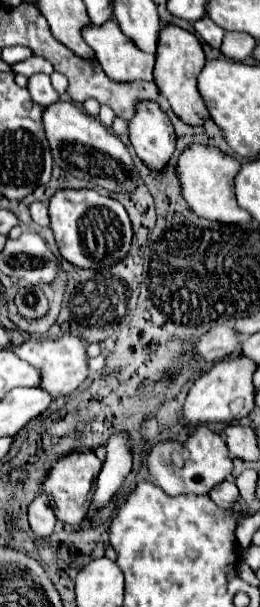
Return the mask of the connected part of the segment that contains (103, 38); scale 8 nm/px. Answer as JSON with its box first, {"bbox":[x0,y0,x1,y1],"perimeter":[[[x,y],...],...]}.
{"bbox":[83,20,155,82],"perimeter":[[[107,20],[105,24],[87,24],[83,28],[83,38],[85,42],[93,48],[99,64],[103,66],[105,74],[111,76],[111,80],[119,82],[131,82],[131,80],[153,80],[153,64],[155,64],[155,54],[143,52],[135,46],[135,42],[125,36],[115,20]]]}

